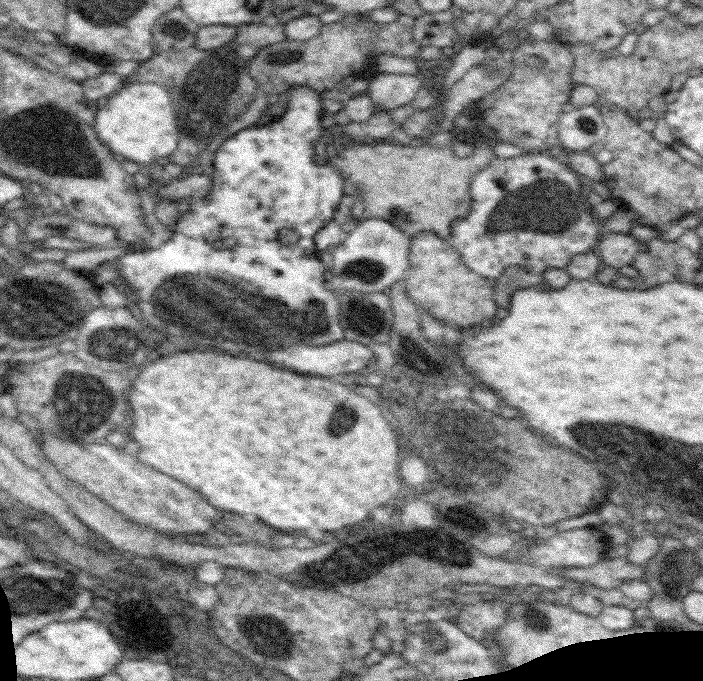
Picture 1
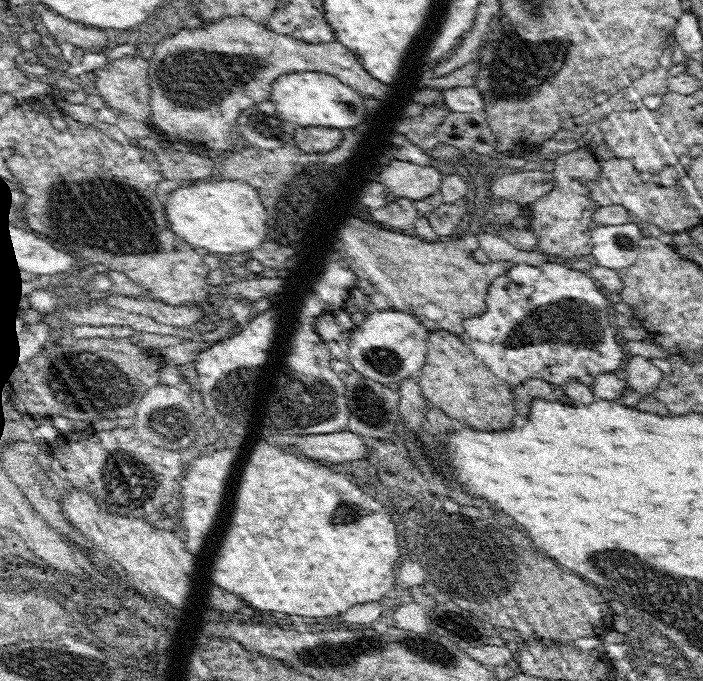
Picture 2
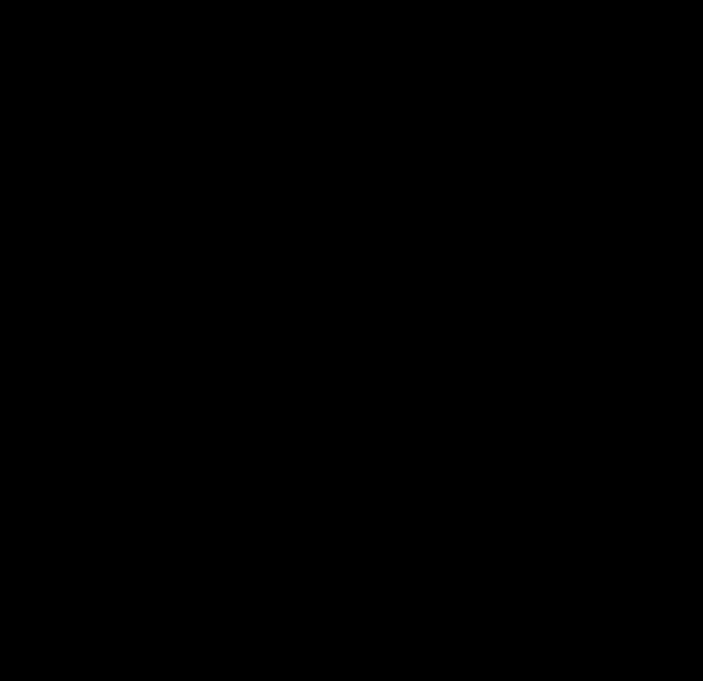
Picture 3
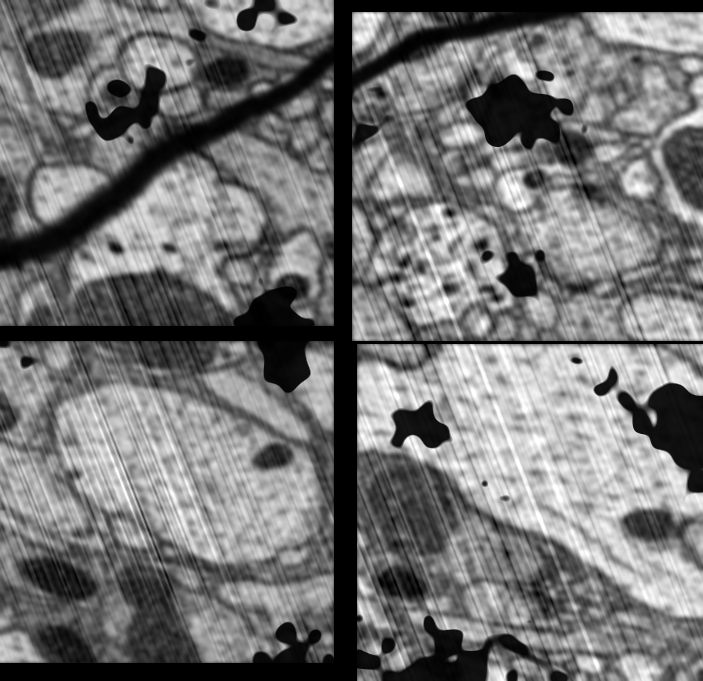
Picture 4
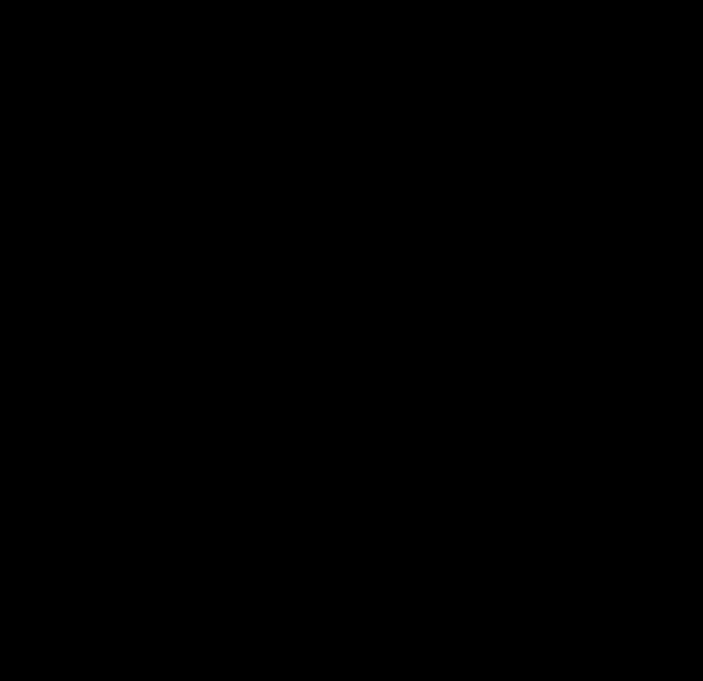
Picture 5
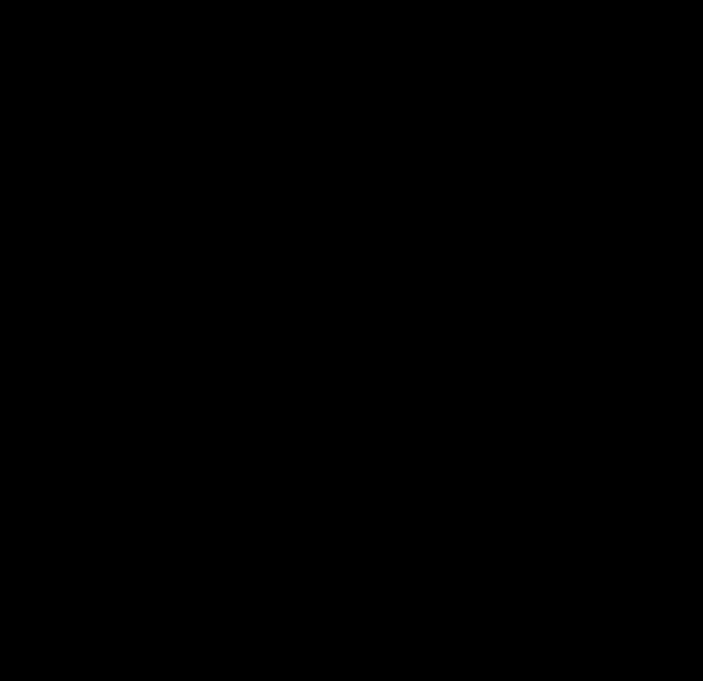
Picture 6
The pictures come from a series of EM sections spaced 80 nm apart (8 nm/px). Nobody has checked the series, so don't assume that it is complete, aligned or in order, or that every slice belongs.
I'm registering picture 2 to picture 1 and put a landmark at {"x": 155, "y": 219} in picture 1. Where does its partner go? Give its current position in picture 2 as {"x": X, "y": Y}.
{"x": 224, "y": 311}

